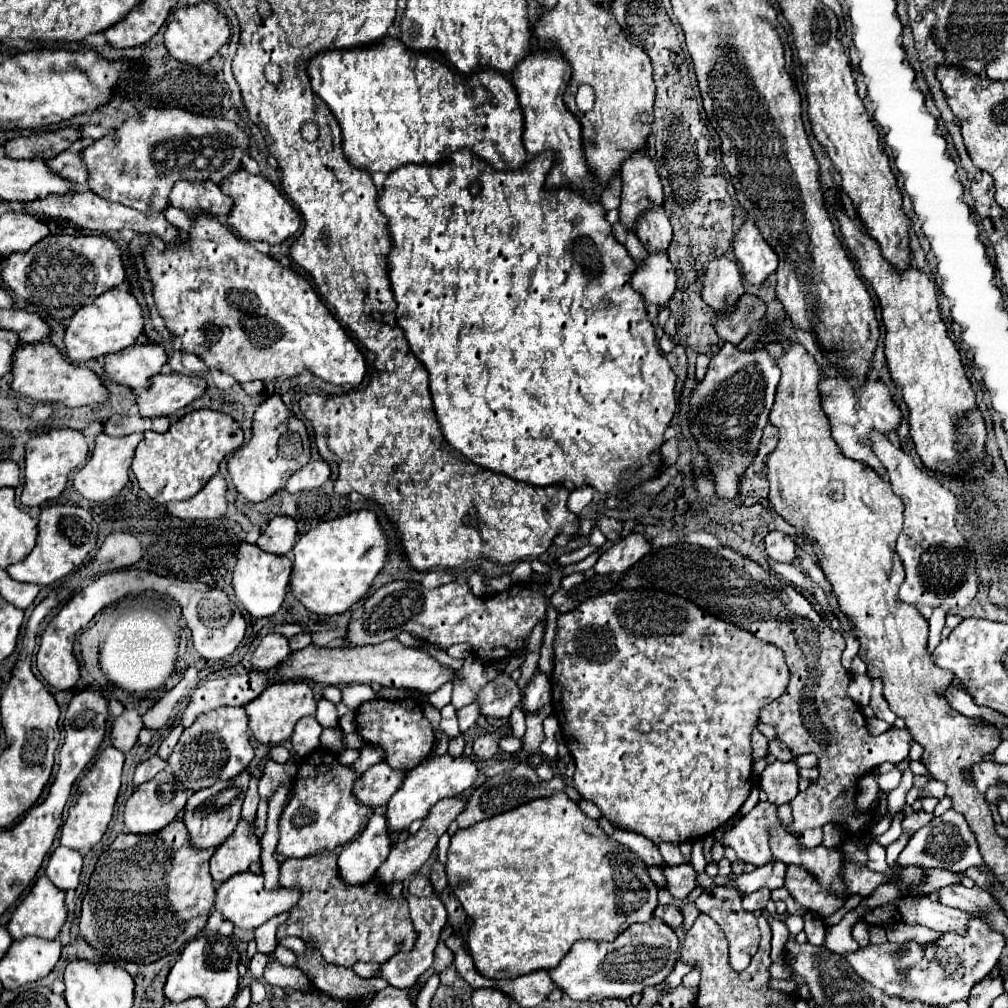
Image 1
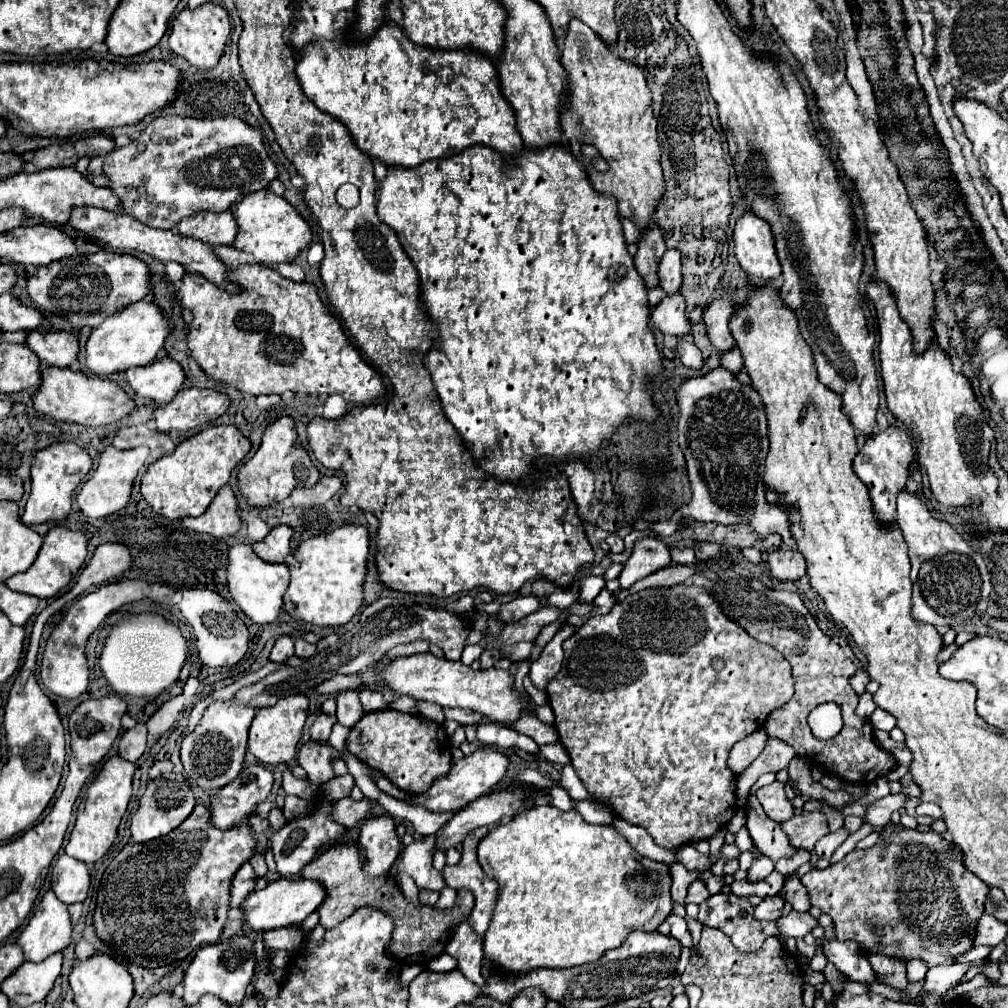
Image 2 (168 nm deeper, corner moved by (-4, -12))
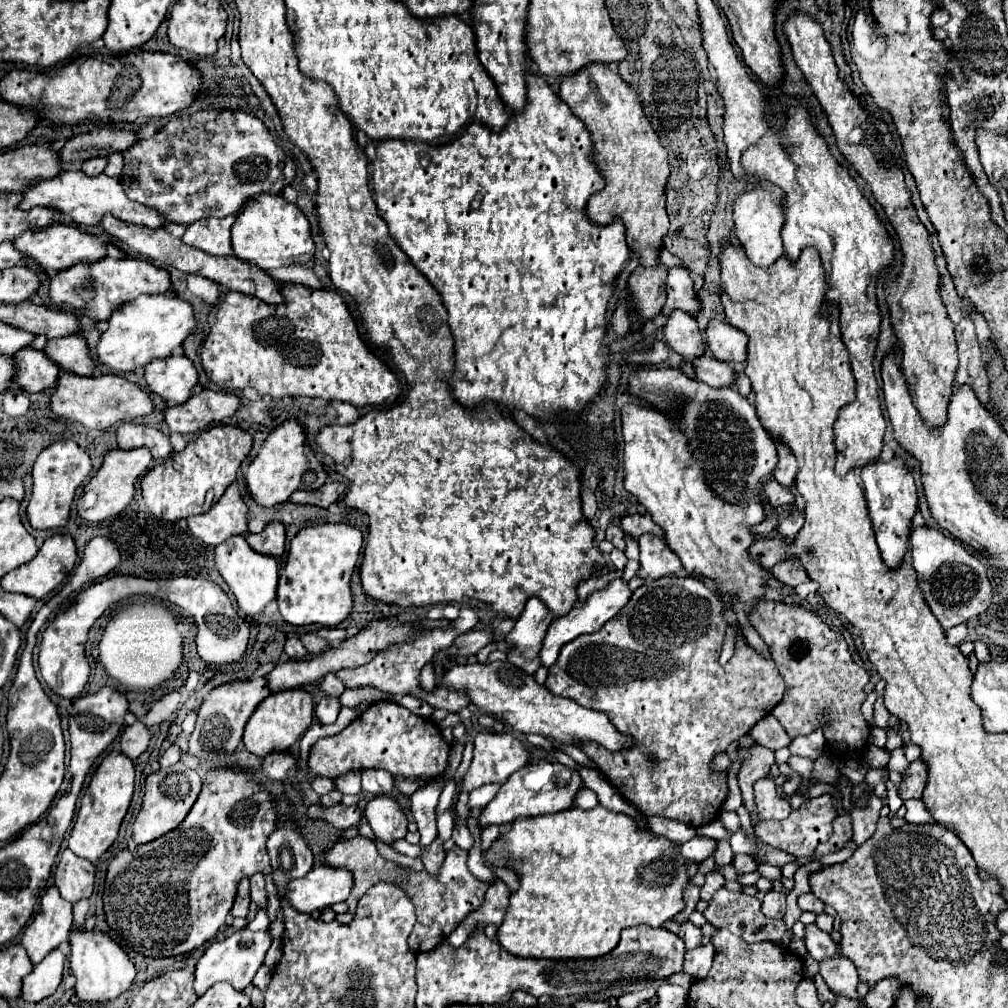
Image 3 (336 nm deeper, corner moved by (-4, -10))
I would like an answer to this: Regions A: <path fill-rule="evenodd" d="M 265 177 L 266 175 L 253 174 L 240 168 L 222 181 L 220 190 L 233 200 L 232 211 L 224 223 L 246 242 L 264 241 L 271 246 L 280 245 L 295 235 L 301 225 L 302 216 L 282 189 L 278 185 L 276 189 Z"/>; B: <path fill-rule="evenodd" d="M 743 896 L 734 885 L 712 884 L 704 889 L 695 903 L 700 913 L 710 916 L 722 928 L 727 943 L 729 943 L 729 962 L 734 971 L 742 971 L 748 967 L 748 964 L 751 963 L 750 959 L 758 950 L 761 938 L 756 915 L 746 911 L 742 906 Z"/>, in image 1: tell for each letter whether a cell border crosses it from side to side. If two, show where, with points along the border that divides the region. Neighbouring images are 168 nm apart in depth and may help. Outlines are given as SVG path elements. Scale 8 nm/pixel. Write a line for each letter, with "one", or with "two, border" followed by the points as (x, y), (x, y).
A: one
B: one

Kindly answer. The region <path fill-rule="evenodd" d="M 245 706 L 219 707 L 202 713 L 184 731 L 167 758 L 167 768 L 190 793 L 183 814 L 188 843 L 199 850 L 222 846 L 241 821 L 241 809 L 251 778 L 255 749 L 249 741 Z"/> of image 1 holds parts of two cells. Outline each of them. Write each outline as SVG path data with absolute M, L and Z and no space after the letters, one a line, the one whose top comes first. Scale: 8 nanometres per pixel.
M245 706L219 707L202 713L184 731L167 758L167 768L188 793L211 787L216 782L229 782L254 763L255 749L249 741L248 714Z
M247 768L229 782L216 782L213 786L190 793L183 814L183 824L187 828L188 843L199 850L209 850L222 846L241 821L241 809L246 797L252 769Z

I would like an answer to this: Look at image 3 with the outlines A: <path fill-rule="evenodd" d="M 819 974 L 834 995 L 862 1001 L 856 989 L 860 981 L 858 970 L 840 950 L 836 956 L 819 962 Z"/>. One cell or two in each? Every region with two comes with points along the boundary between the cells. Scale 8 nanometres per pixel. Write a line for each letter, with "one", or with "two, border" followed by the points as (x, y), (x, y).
A: one

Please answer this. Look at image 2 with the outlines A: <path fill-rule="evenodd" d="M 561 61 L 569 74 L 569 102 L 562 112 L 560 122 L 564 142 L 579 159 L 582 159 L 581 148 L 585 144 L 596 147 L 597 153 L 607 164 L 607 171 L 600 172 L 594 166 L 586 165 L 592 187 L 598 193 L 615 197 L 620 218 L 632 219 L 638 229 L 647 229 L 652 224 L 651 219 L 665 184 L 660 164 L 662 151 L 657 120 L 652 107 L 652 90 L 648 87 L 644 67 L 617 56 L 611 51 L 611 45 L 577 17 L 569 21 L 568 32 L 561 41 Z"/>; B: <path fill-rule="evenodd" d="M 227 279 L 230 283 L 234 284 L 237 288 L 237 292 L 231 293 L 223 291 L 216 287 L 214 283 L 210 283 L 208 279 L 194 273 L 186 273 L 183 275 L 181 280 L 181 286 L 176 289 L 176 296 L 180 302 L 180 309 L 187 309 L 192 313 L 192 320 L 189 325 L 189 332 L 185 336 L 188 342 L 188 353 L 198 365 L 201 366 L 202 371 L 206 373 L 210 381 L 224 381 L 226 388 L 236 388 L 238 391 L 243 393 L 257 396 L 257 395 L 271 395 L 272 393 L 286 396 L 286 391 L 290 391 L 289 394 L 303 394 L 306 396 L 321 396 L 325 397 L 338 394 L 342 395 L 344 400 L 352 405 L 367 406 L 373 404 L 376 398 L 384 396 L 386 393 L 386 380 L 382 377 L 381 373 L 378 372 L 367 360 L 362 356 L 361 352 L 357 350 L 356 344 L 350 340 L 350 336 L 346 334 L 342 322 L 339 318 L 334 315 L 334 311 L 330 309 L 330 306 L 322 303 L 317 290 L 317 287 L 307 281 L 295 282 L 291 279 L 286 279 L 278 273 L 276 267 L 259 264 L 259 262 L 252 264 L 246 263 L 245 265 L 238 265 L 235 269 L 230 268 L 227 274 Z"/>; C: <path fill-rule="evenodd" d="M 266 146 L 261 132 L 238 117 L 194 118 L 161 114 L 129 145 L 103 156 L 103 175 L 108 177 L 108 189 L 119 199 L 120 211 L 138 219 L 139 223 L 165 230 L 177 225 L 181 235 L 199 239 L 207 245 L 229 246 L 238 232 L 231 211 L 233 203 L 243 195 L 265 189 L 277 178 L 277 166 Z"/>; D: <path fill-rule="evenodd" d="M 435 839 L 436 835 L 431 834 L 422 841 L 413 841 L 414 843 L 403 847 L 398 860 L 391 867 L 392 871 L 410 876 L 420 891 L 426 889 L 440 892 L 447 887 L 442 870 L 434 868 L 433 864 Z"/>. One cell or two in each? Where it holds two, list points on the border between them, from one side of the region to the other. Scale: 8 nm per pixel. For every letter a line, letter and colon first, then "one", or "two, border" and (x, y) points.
A: one
B: one
C: two, border (230, 210), (198, 210), (184, 216), (177, 224)
D: one

